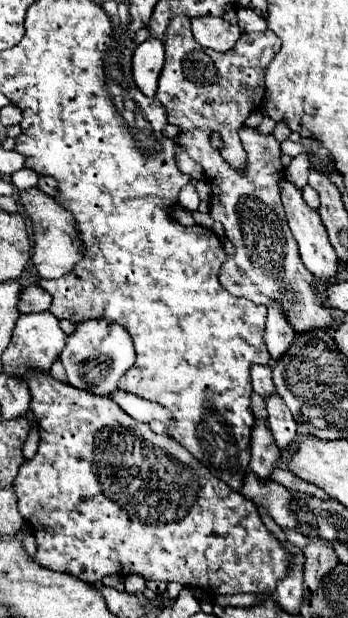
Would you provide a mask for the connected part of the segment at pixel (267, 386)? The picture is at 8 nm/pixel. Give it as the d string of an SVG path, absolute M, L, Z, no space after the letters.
M252 364L250 366L250 376L252 376L252 386L254 392L260 394L264 400L274 392L274 382L272 382L272 368L264 364Z

